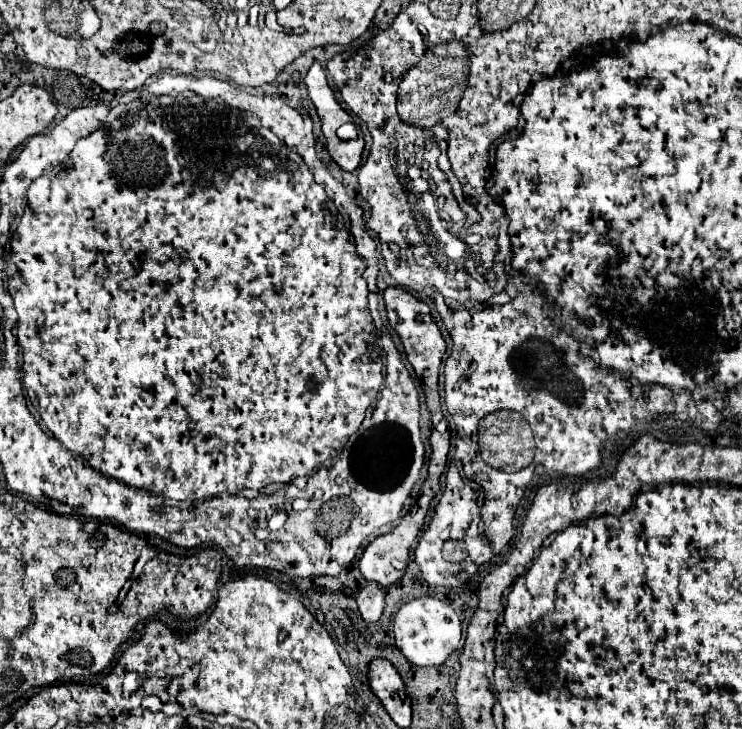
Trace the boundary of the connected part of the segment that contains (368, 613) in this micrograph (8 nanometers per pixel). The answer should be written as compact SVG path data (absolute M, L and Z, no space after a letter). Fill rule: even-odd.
M367 584L365 588L359 590L357 594L357 604L359 604L359 612L363 616L365 622L377 622L383 614L383 592L377 584Z

